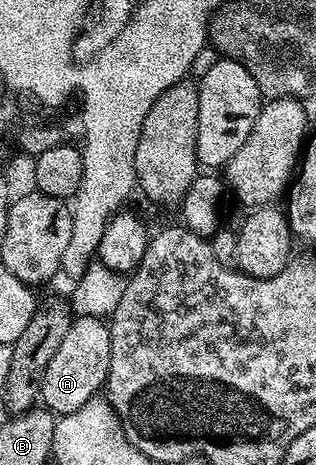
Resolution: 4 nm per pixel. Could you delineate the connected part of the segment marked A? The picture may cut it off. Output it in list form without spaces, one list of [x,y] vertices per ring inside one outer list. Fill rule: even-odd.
[[[80,315],[72,318],[69,325],[69,333],[61,340],[61,345],[57,345],[57,353],[49,357],[49,365],[45,365],[43,380],[39,386],[39,399],[42,406],[50,411],[52,415],[68,415],[77,413],[85,401],[96,398],[104,390],[109,373],[109,361],[111,360],[111,329],[102,318],[94,319],[88,315]]]

